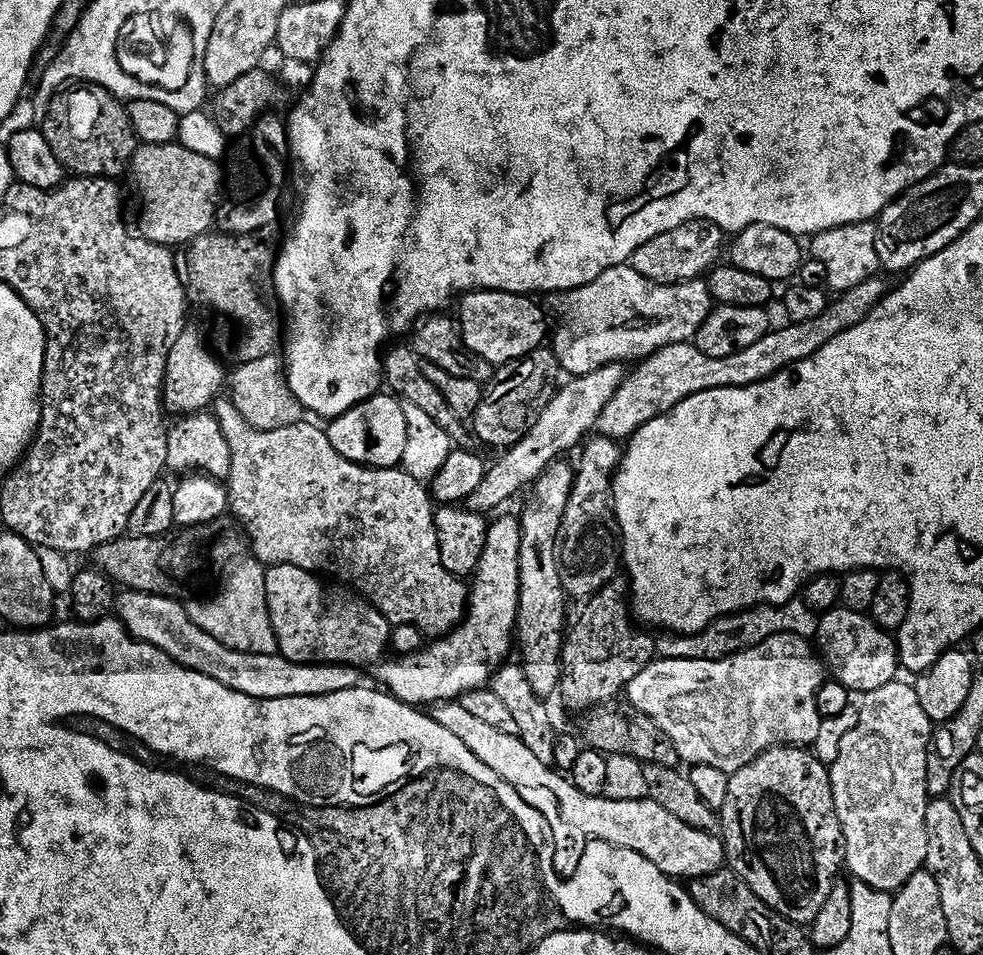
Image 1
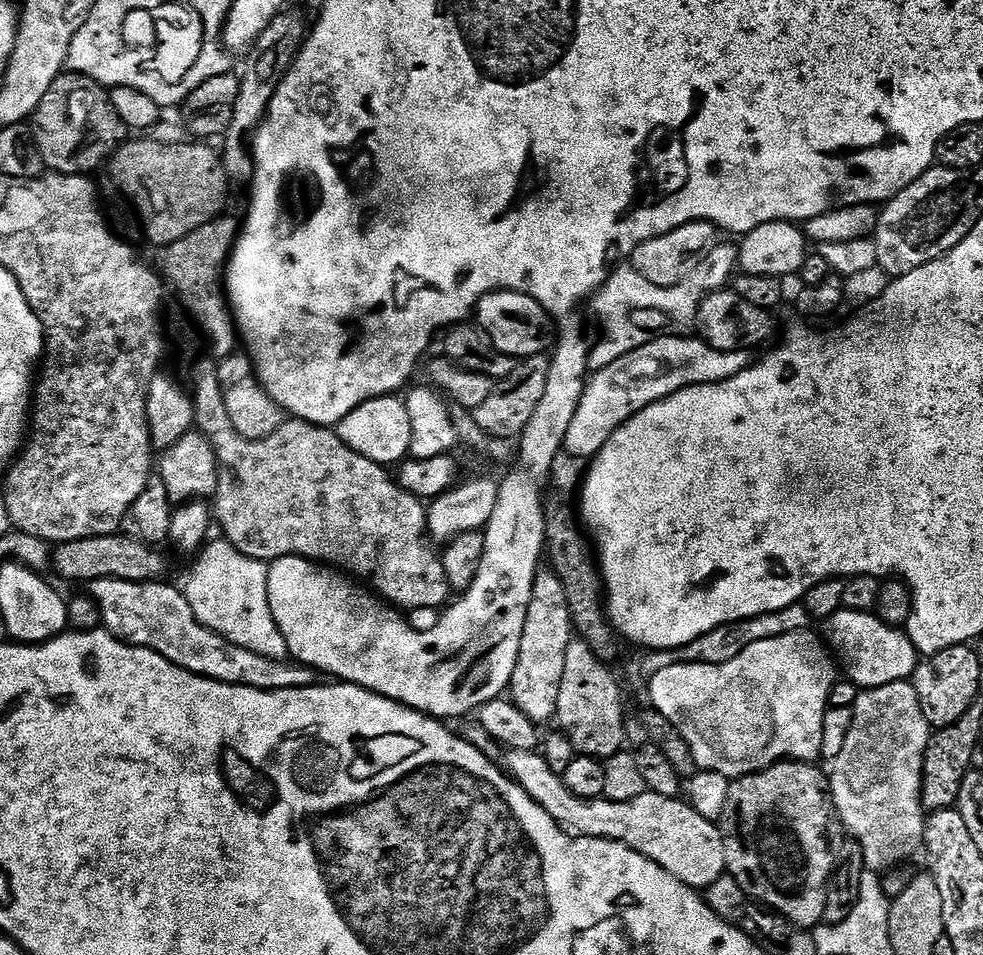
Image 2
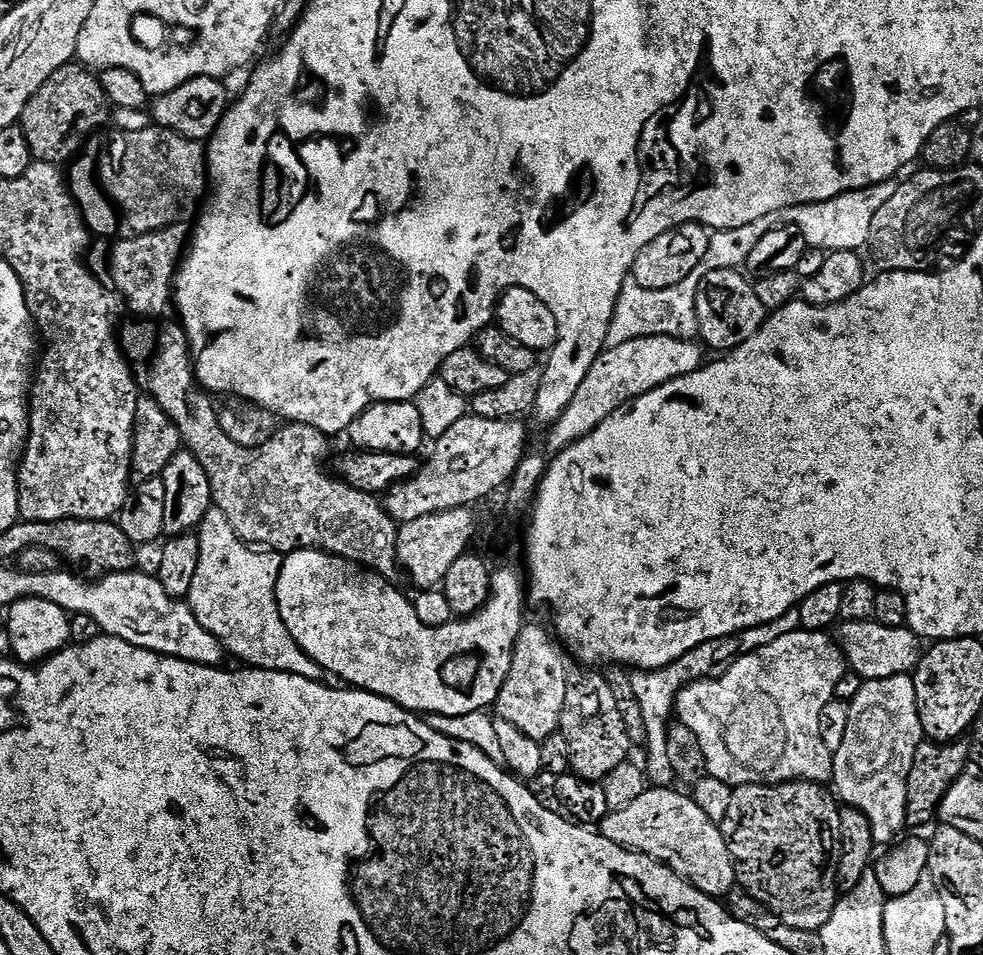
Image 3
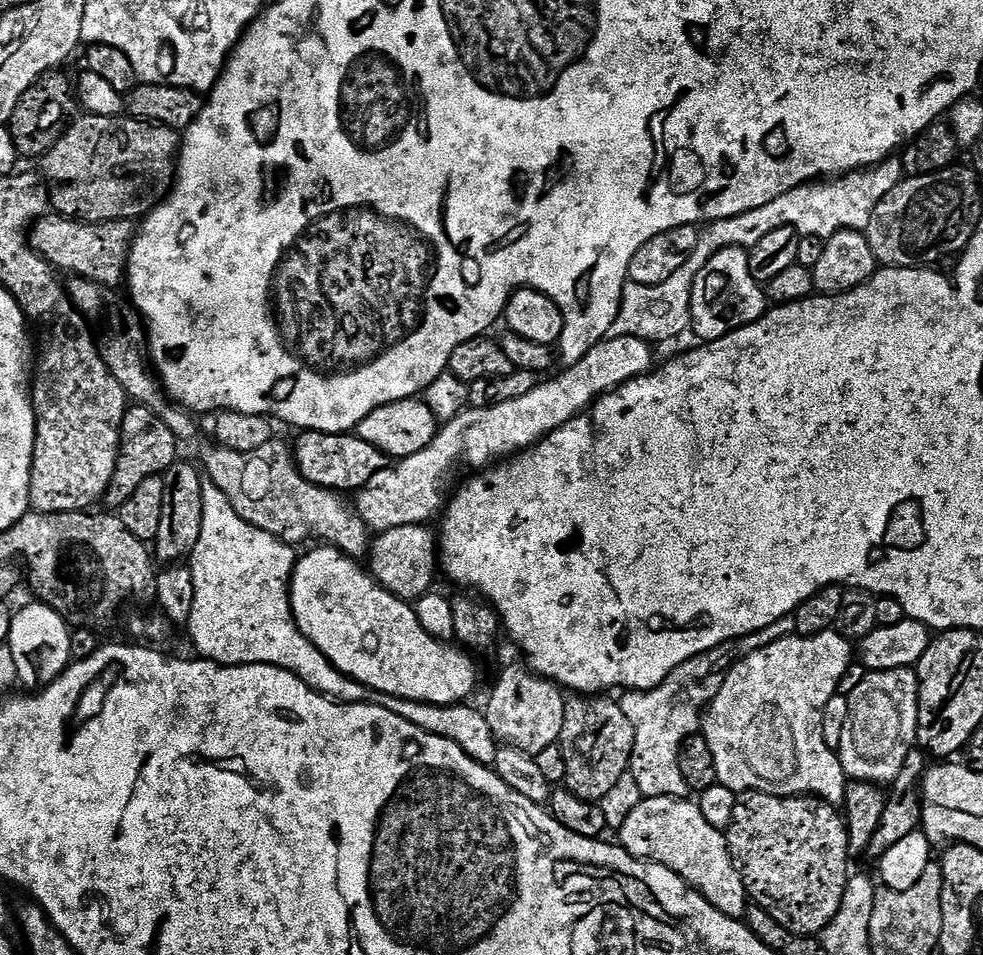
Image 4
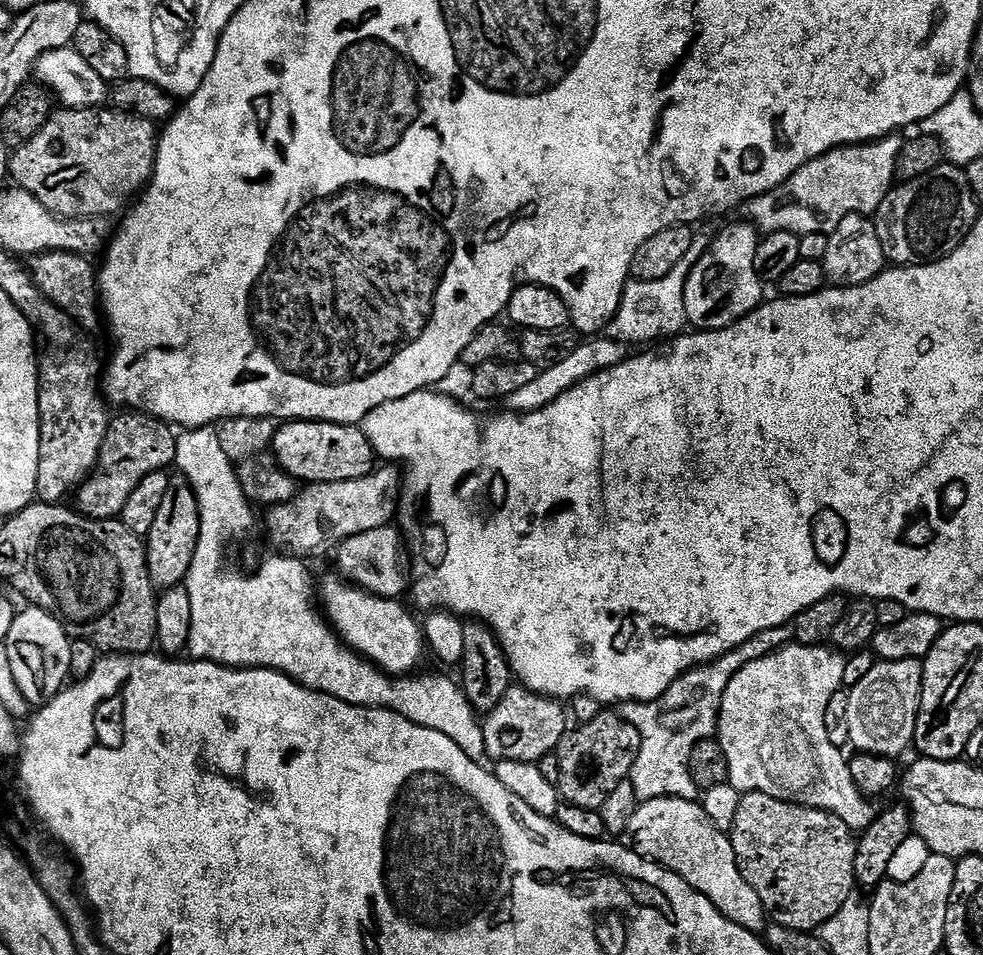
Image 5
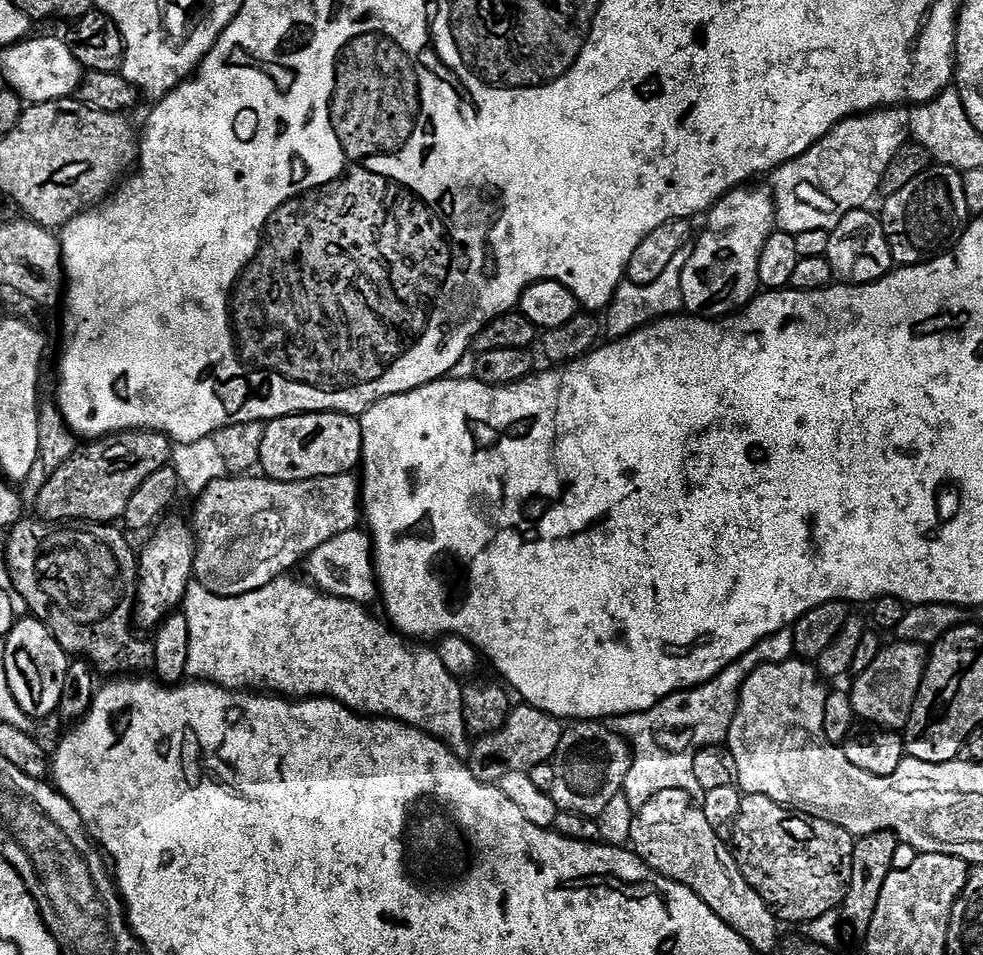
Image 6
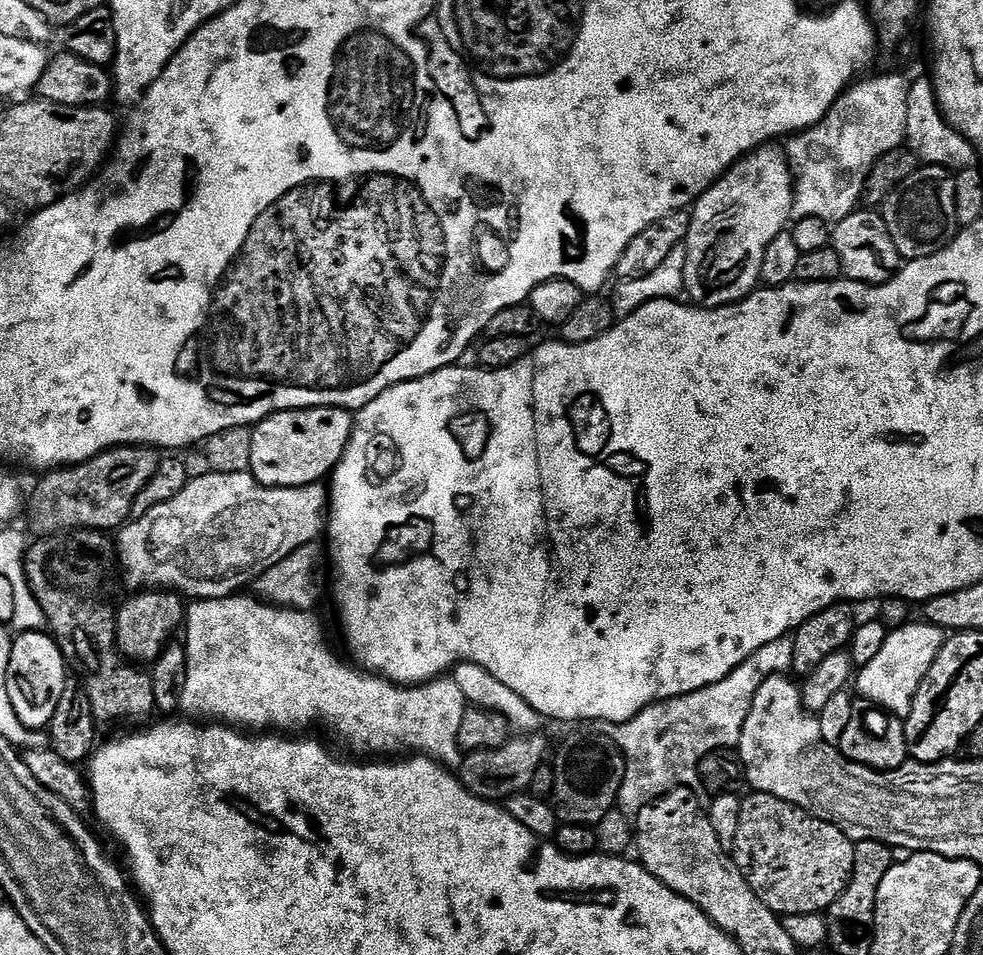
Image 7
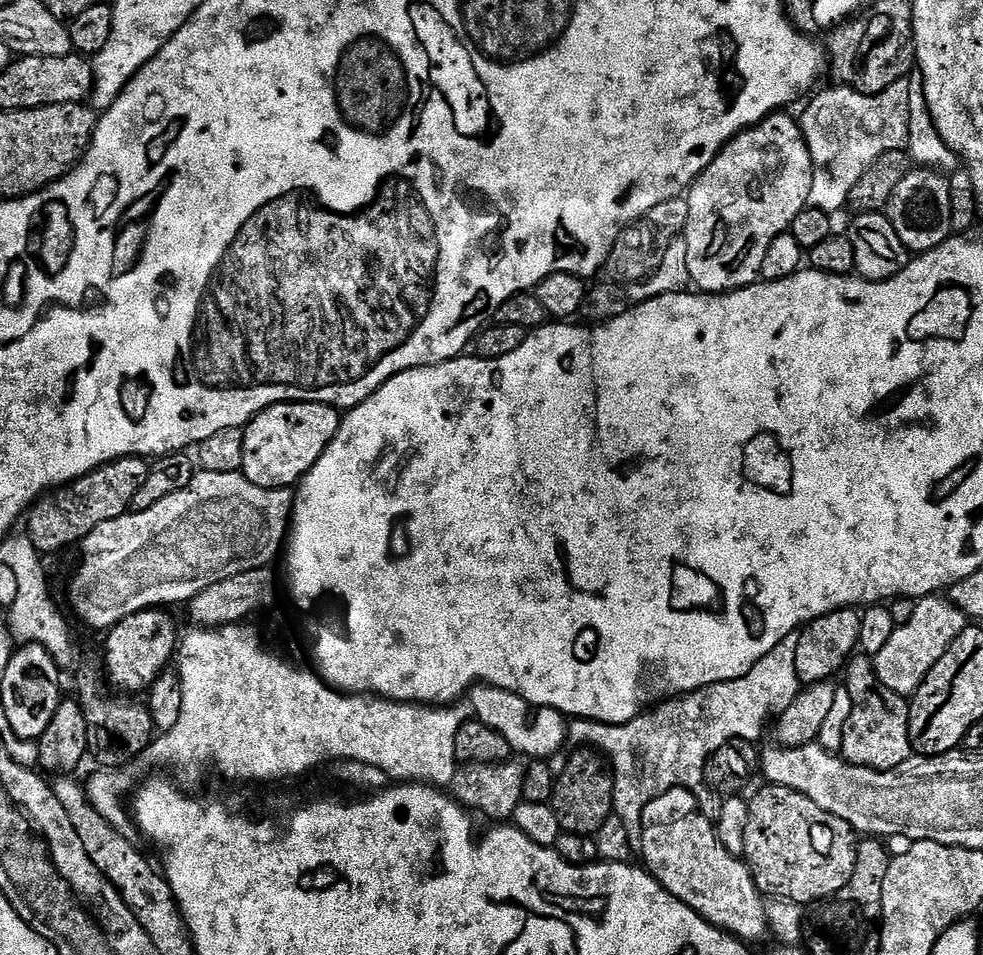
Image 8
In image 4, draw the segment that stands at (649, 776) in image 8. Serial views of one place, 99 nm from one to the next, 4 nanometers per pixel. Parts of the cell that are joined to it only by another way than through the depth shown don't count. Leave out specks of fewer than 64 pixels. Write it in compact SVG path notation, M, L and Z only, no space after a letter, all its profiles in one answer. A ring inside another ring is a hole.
M795 615L783 616L778 622L766 626L766 630L758 630L754 634L740 636L736 640L728 640L726 643L720 644L716 648L711 648L710 651L704 652L700 656L695 656L686 662L682 662L682 666L678 666L657 688L628 690L621 695L624 697L619 697L618 703L622 714L626 714L626 718L630 718L630 722L634 726L636 737L634 738L630 771L635 781L638 782L638 787L644 798L649 796L684 798L689 795L690 789L688 783L686 782L686 778L682 778L682 770L680 769L680 747L689 736L697 735L701 731L702 713L718 694L718 690L722 690L722 682L724 681L724 677L728 675L729 668L732 667L735 661L742 660L745 656L749 656L766 646L770 646L774 641L780 640L784 636L793 635L795 630Z

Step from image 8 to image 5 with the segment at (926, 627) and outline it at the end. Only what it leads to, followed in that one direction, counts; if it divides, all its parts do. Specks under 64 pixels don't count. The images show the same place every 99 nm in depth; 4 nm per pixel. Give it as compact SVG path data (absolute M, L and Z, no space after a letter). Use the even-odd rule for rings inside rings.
M918 660L876 662L870 674L848 692L849 740L857 753L897 758L913 747L922 694L923 663Z

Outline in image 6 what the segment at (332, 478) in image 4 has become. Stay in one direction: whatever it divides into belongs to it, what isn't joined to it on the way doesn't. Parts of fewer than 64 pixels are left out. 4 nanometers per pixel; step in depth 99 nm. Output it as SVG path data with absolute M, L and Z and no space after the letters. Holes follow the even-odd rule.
M298 412L294 416L283 416L264 424L262 454L258 468L270 480L302 482L310 478L349 474L353 471L352 467L355 464L357 467L361 463L361 454L362 426L357 417L347 416L344 412Z

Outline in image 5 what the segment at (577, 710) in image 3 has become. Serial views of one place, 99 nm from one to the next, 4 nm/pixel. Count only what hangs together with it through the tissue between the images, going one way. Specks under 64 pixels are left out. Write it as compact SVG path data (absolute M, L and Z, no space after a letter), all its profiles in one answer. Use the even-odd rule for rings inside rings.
M600 710L581 728L573 727L556 748L554 783L561 797L574 806L599 810L618 784L631 777L639 749L640 735L636 727L615 711Z

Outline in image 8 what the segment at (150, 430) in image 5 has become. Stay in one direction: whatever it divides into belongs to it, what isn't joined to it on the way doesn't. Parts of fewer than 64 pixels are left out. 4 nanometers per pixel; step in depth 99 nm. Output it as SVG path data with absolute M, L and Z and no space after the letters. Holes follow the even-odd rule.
M124 456L41 496L26 516L28 540L42 554L60 552L71 544L79 545L88 537L90 530L102 526L102 522L114 522L114 518L130 511L134 494L138 494L138 490L142 490L142 485L146 483L149 467L147 459Z

